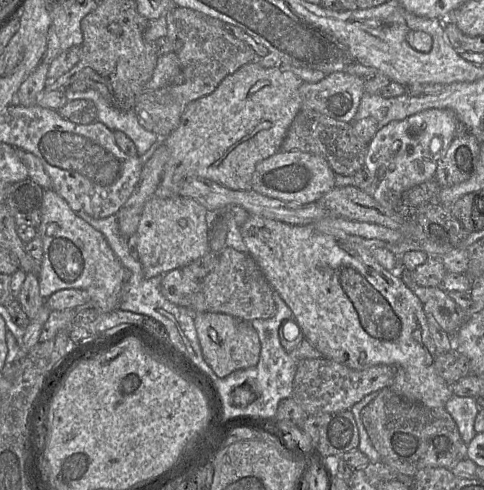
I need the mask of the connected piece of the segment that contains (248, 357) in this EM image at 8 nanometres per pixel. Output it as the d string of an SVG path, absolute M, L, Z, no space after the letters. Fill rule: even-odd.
M194 313L194 324L204 360L215 374L224 378L231 373L254 367L258 364L261 352L259 336L250 322L225 313Z

